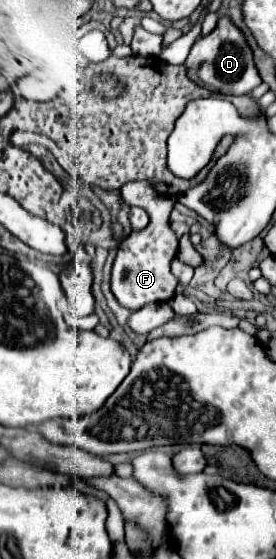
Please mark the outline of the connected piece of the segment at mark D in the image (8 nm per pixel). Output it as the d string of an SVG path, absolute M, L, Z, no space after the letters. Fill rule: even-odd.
M224 16L218 20L218 26L208 34L198 38L198 42L192 46L186 62L186 72L192 82L196 82L202 88L208 88L212 92L220 94L250 94L256 86L260 86L260 76L252 60L252 52L248 50L248 44L242 36L242 32Z

